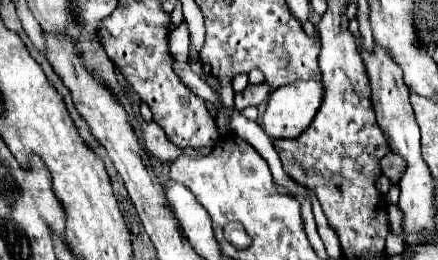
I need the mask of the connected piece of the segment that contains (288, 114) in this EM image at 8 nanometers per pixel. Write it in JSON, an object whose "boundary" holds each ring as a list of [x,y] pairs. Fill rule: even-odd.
{"boundary":[[[298,82],[274,90],[262,116],[262,130],[272,138],[300,136],[322,104],[322,82]]]}

